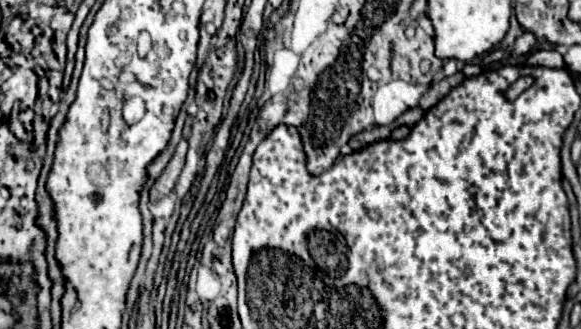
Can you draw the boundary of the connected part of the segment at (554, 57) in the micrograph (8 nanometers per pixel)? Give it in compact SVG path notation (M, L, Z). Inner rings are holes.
M535 50L527 58L529 66L547 66L547 68L563 68L563 56L557 50Z

